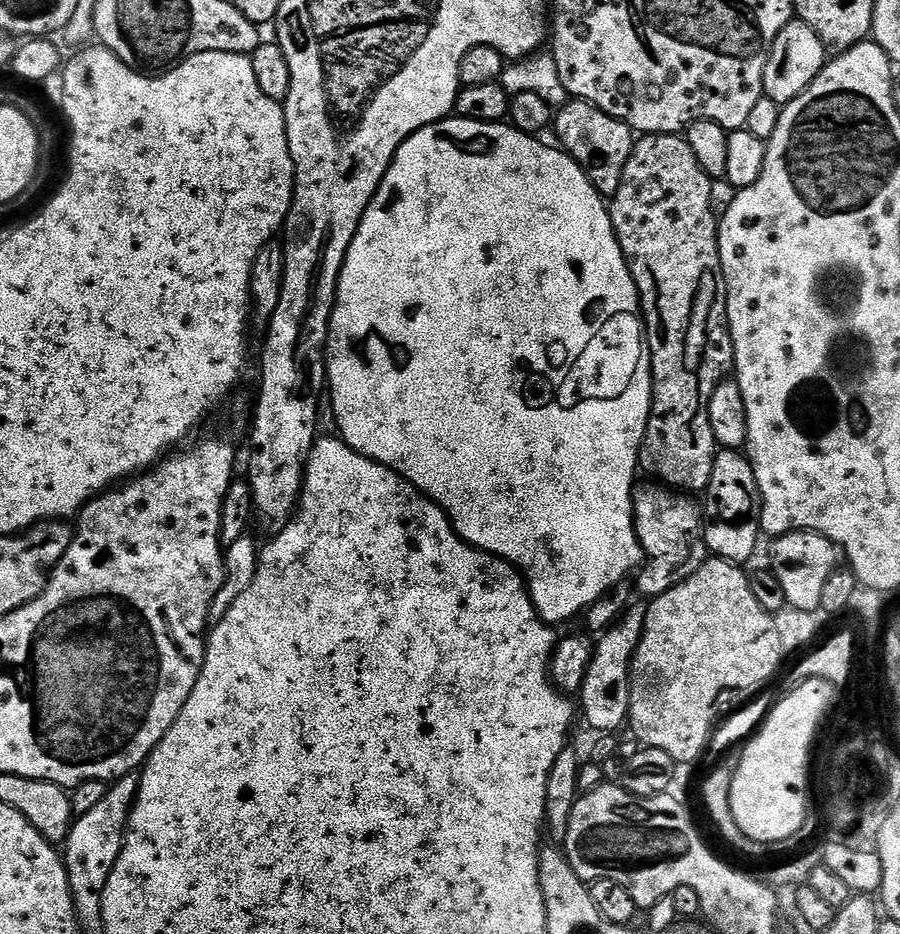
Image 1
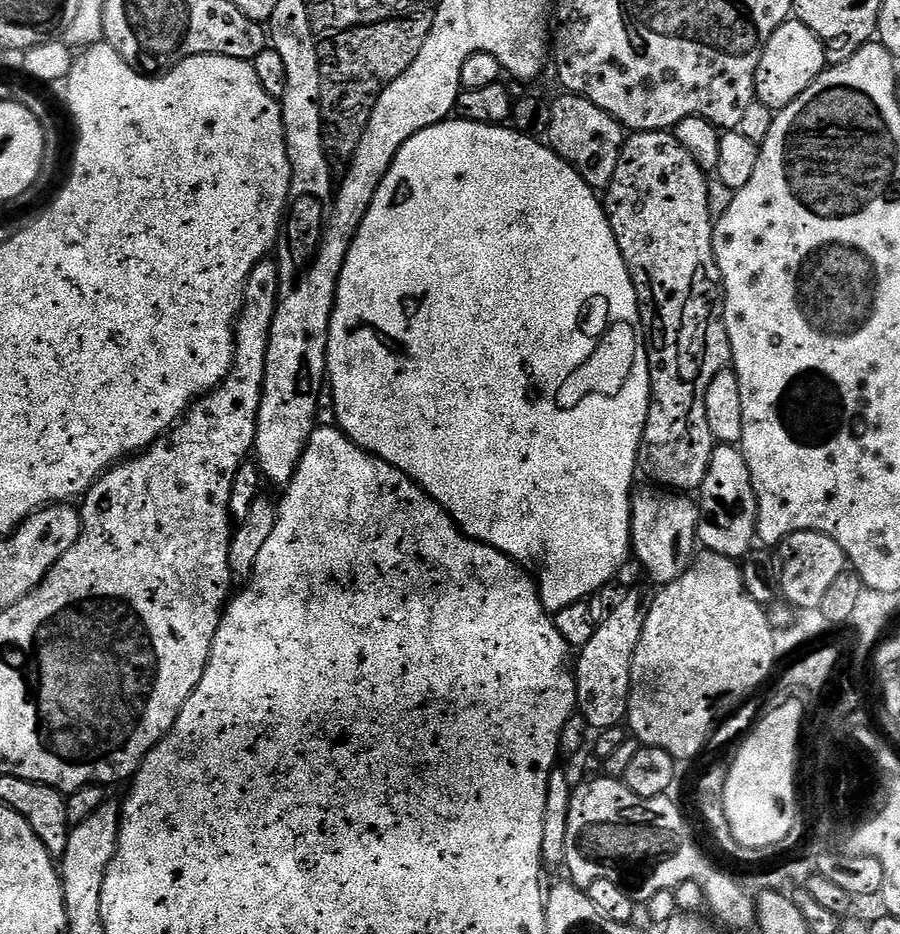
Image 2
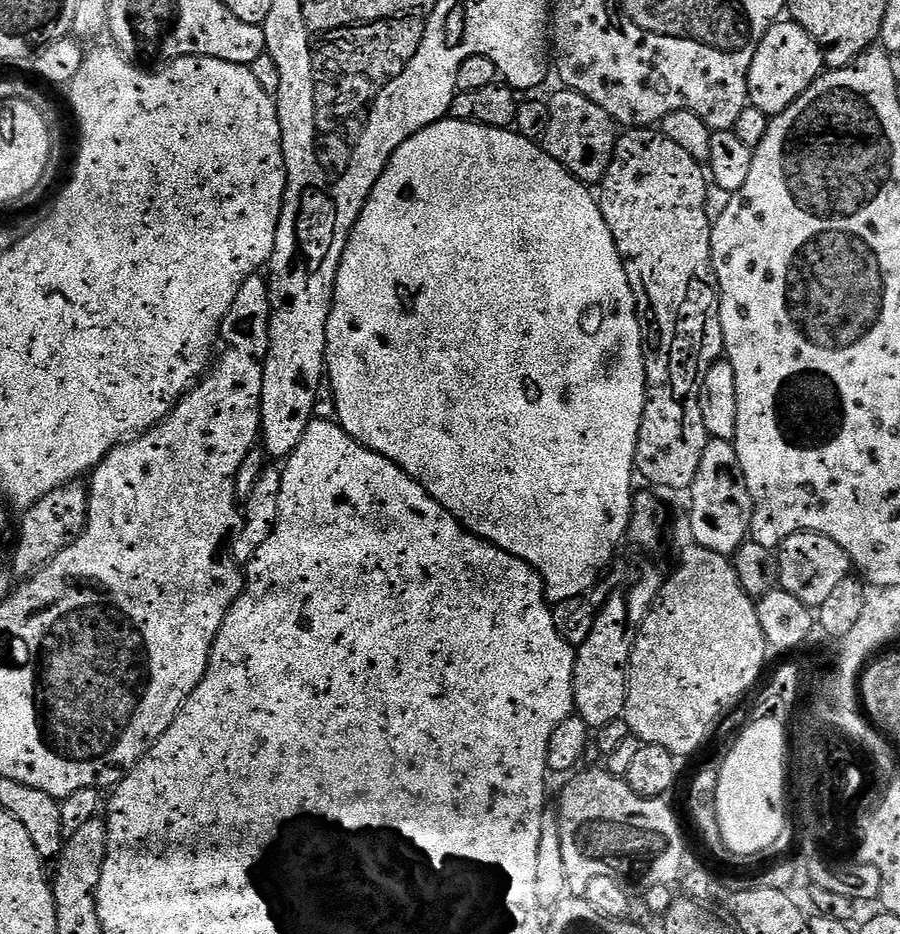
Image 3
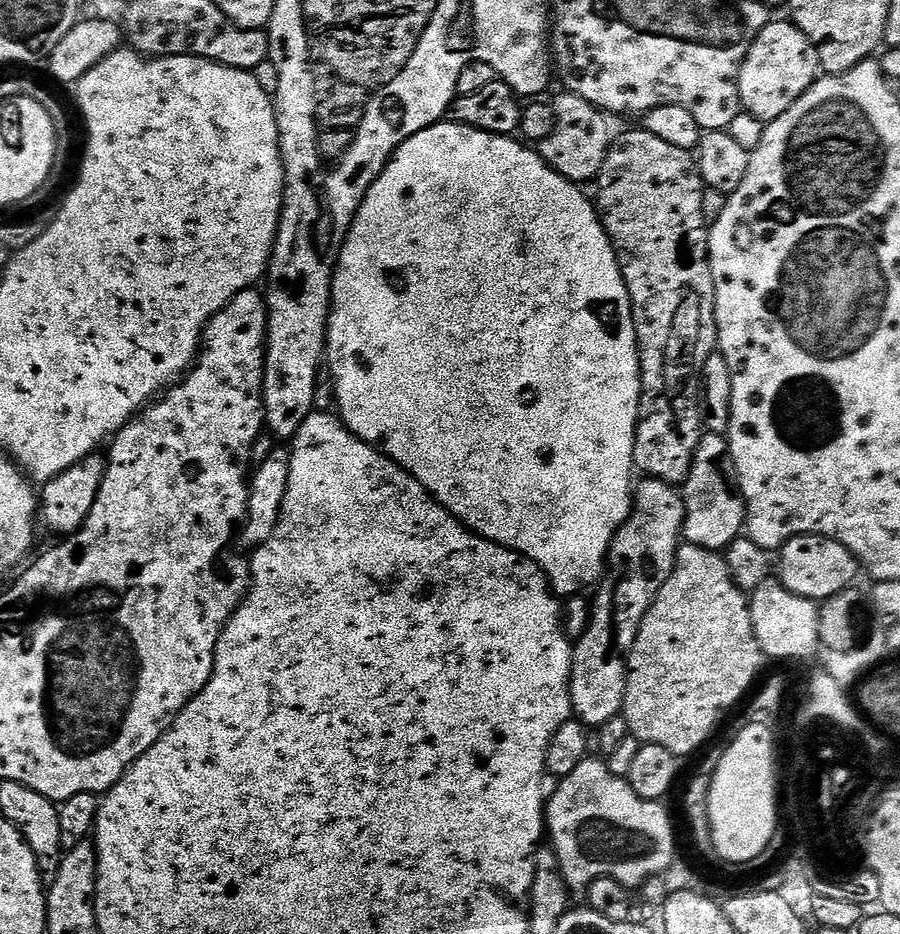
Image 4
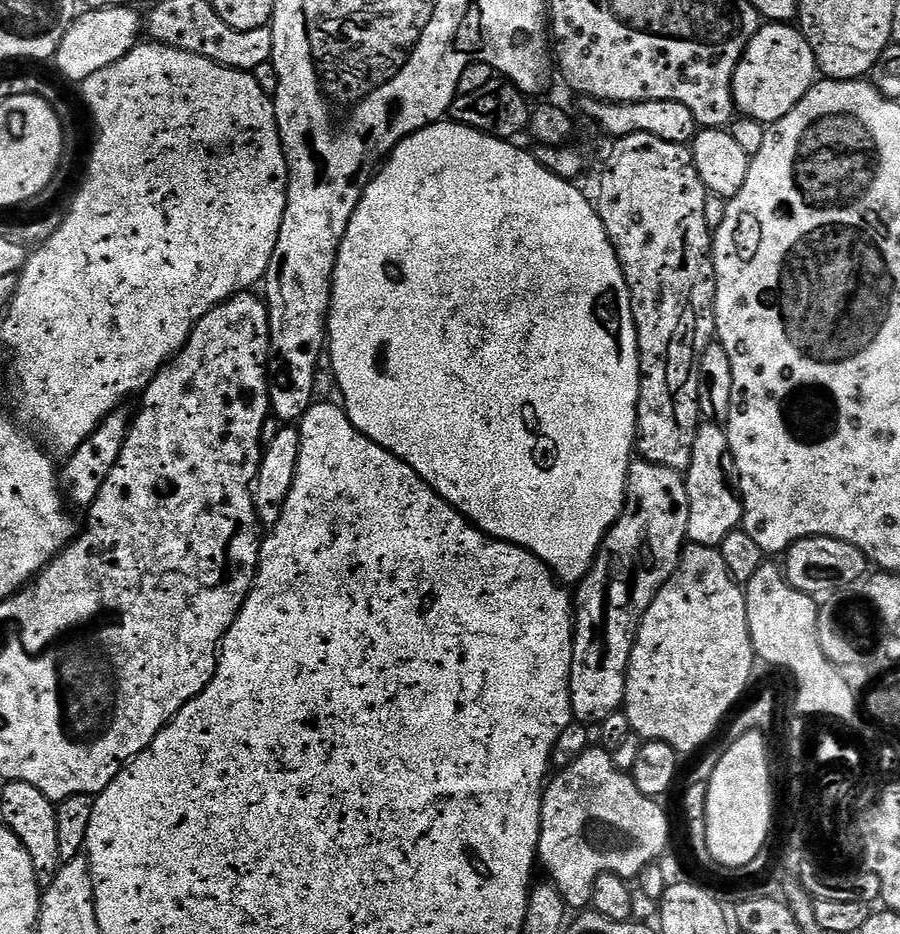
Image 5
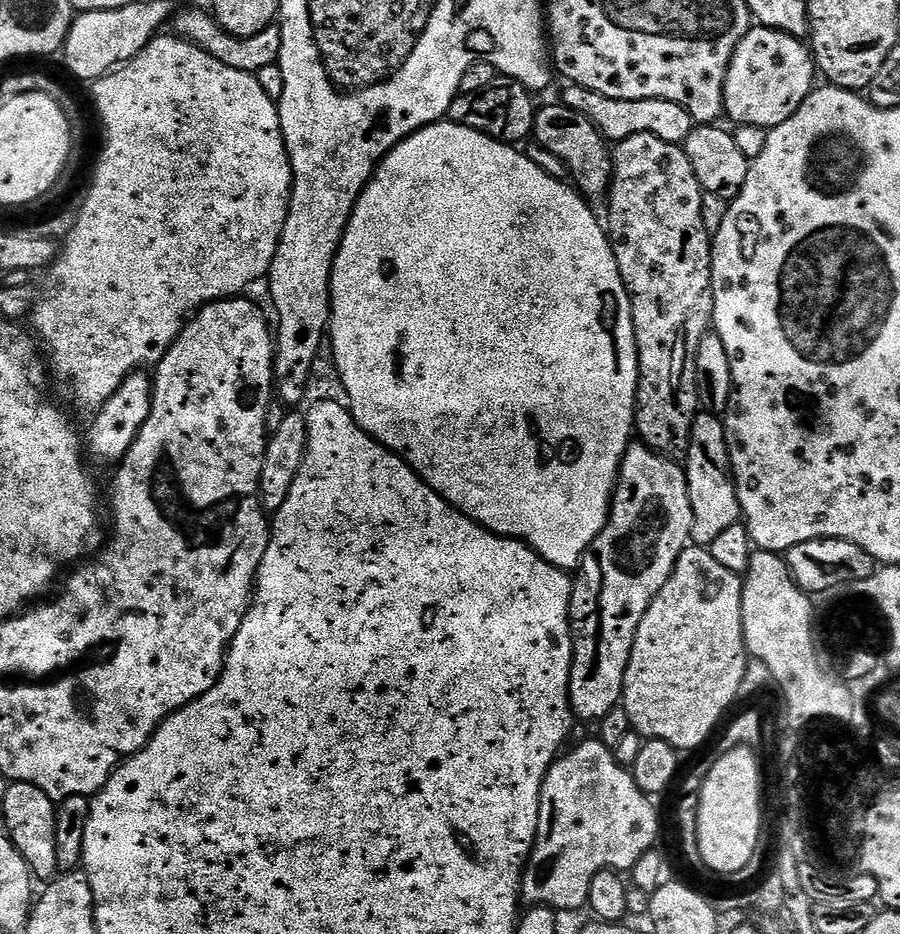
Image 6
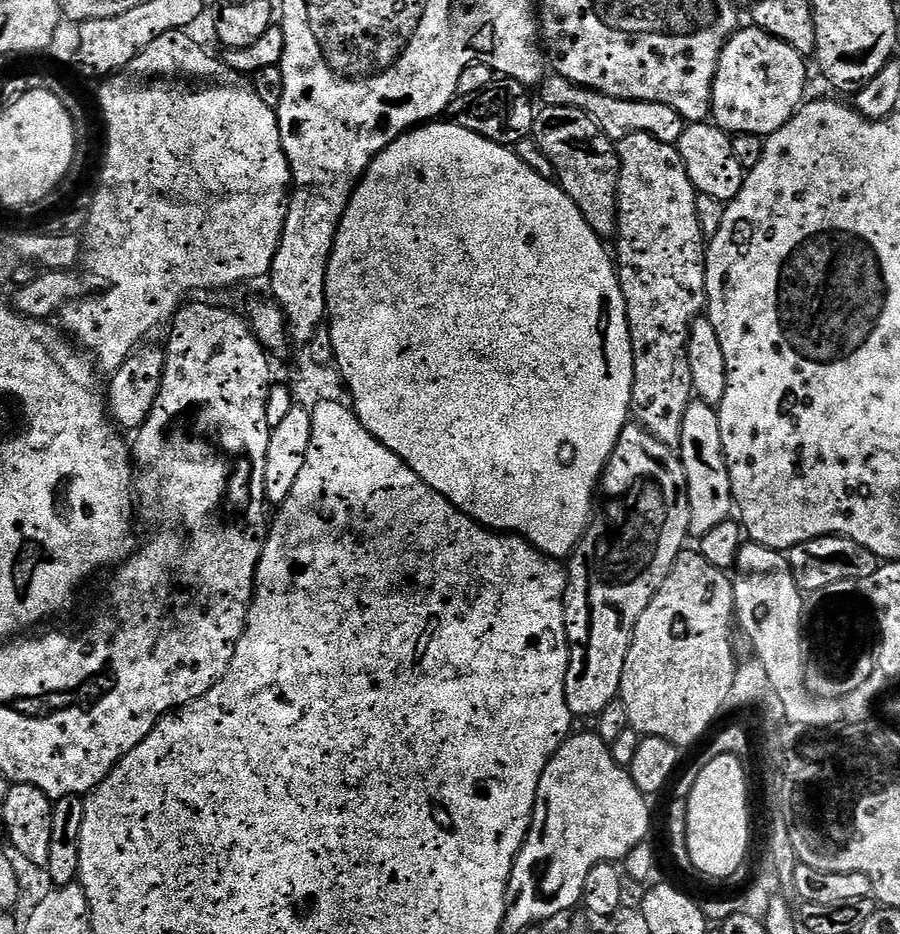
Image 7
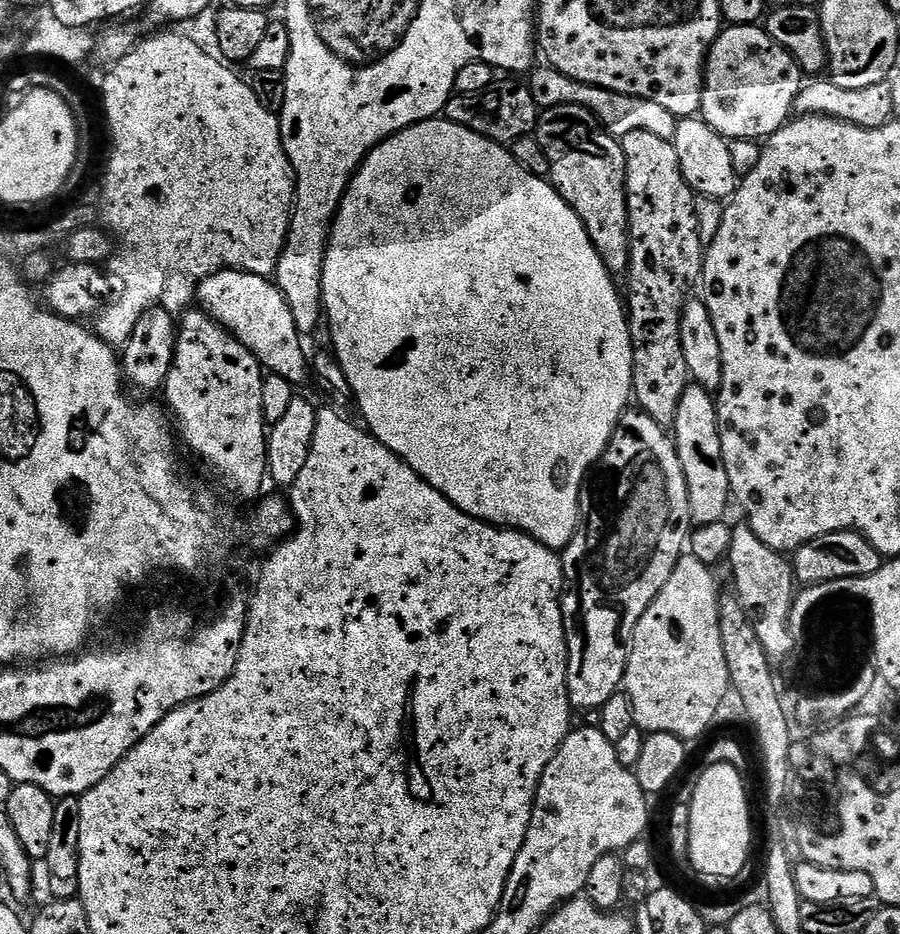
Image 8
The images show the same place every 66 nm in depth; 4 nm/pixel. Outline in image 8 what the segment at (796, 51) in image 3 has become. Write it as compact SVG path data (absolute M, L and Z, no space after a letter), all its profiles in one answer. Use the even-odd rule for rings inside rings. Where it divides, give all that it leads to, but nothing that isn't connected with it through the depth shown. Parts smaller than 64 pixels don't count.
M755 24L728 26L712 43L708 59L704 61L704 89L699 115L727 141L763 141L788 123L793 115L801 87L802 73L798 62L794 62L791 54L778 41L771 40L763 27Z

